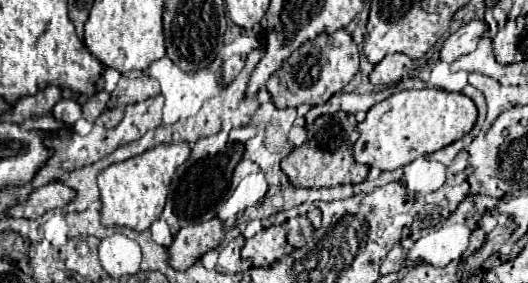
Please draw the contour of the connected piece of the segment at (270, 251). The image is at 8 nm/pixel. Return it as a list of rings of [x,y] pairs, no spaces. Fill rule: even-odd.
[[[280,225],[262,229],[254,237],[246,239],[242,257],[250,259],[254,267],[270,267],[286,251],[286,231]]]

